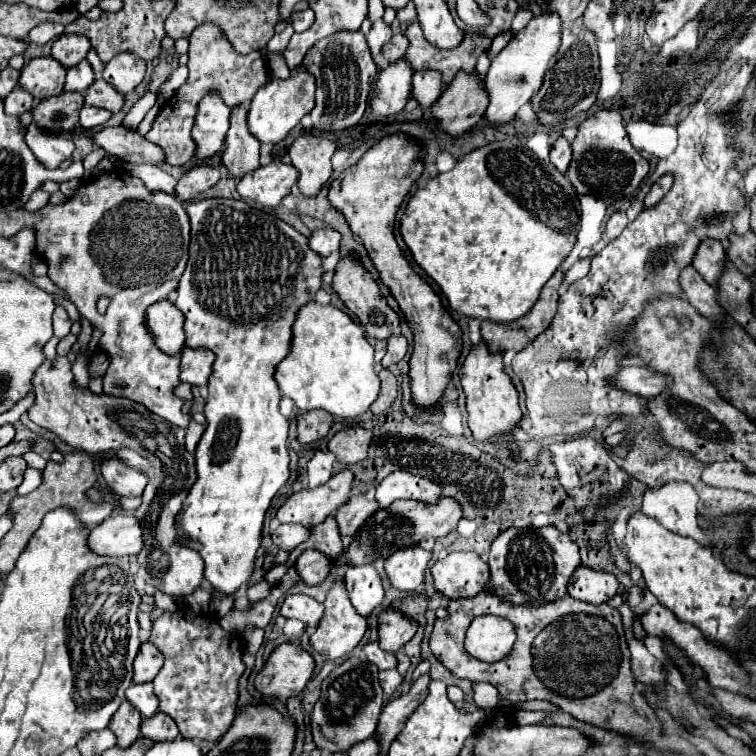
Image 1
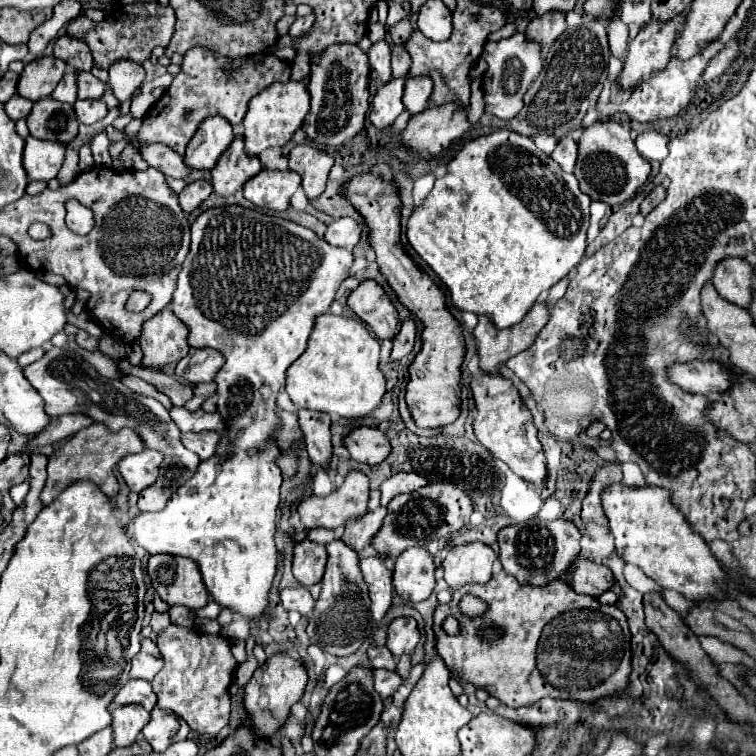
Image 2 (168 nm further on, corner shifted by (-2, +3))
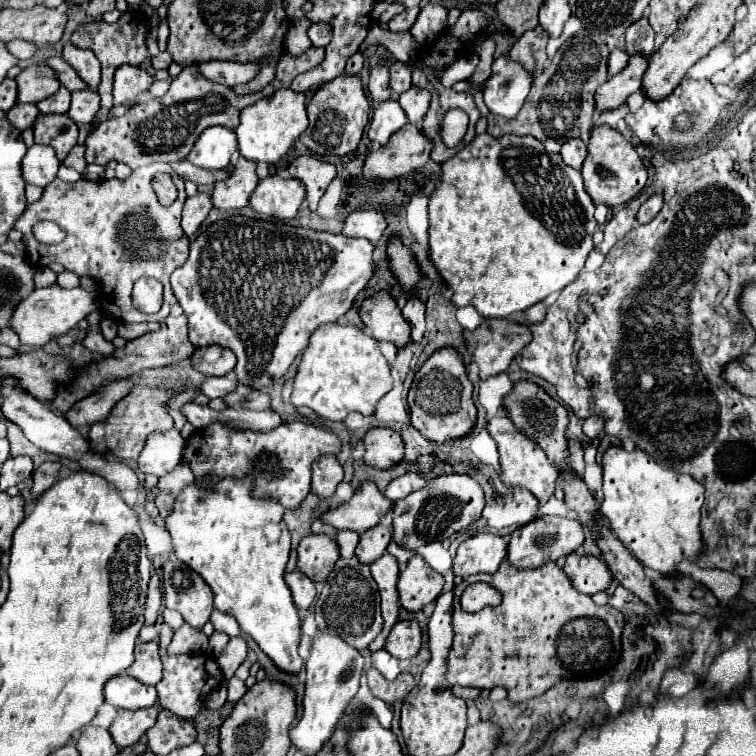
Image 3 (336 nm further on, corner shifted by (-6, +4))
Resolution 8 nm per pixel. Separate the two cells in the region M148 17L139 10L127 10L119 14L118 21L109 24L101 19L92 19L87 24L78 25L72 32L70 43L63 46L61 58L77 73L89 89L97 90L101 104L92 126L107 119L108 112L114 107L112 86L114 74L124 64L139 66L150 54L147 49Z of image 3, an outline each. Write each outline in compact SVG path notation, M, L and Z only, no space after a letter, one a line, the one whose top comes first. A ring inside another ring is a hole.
M127 10L125 13L119 14L118 21L113 24L101 19L92 19L87 24L78 25L75 32L72 32L70 37L71 44L81 49L93 51L101 65L101 79L96 89L100 95L101 104L92 126L96 126L99 122L106 120L108 112L114 107L112 86L117 68L124 64L139 66L145 59L150 57L147 49L147 34L149 33L147 20L148 17L145 16L145 13L139 10Z
M71 42L65 44L62 50L61 58L77 71L89 89L96 90L101 79L101 65L95 53L75 47Z

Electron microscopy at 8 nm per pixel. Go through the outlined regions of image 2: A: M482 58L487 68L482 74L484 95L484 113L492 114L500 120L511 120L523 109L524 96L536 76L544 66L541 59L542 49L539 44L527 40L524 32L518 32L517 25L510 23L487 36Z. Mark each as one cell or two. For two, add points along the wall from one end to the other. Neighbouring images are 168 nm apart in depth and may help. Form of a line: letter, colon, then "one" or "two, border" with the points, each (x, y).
A: two, border (517, 30), (509, 36), (486, 43)

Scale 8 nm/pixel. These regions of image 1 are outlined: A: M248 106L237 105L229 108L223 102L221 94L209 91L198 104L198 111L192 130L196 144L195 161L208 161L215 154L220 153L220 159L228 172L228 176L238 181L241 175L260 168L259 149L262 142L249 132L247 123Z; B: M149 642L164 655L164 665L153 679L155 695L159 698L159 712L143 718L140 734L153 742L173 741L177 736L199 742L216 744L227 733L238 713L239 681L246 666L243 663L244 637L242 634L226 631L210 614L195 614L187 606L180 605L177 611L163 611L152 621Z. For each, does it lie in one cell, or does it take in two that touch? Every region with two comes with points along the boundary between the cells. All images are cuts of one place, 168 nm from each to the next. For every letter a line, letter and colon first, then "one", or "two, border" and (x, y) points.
A: two, border (232, 108), (229, 113), (229, 125), (226, 130), (225, 141), (220, 153)
B: two, border (159, 712), (164, 712), (176, 724), (180, 735)

